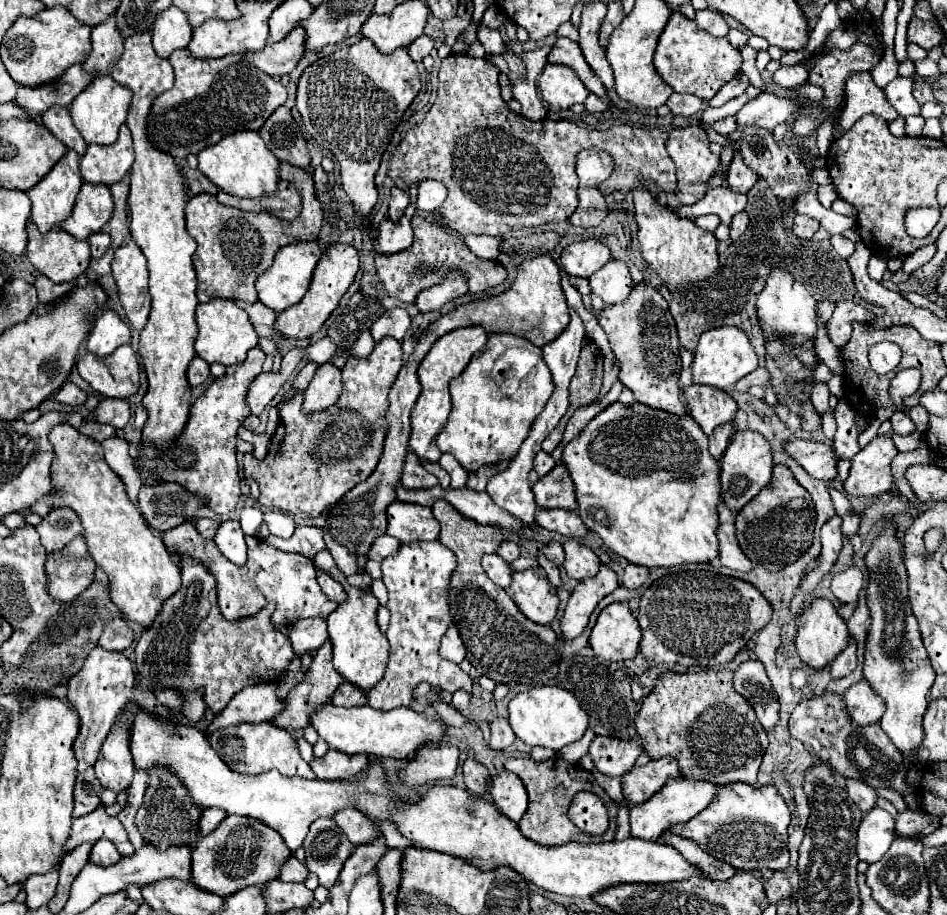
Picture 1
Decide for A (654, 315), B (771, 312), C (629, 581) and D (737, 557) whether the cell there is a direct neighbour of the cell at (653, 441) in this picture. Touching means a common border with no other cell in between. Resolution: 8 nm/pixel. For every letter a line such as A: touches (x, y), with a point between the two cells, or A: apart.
A: touches (659, 408)
B: apart
C: touches (640, 565)
D: touches (717, 529)

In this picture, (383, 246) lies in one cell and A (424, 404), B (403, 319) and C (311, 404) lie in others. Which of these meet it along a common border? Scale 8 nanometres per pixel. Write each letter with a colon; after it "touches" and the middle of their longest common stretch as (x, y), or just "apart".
A: apart
B: apart
C: apart

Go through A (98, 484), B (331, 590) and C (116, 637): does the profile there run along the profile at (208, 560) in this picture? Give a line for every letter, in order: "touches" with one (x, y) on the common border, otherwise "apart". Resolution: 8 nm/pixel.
A: touches (165, 546)
B: touches (321, 590)
C: apart

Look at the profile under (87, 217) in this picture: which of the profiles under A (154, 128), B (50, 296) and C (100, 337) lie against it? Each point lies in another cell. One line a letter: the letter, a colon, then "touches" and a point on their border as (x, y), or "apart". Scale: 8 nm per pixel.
A: apart
B: apart
C: apart

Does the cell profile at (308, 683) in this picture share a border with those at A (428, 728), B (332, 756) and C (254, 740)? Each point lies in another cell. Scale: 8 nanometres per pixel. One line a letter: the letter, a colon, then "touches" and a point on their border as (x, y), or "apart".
A: touches (317, 711)
B: apart
C: touches (279, 727)

